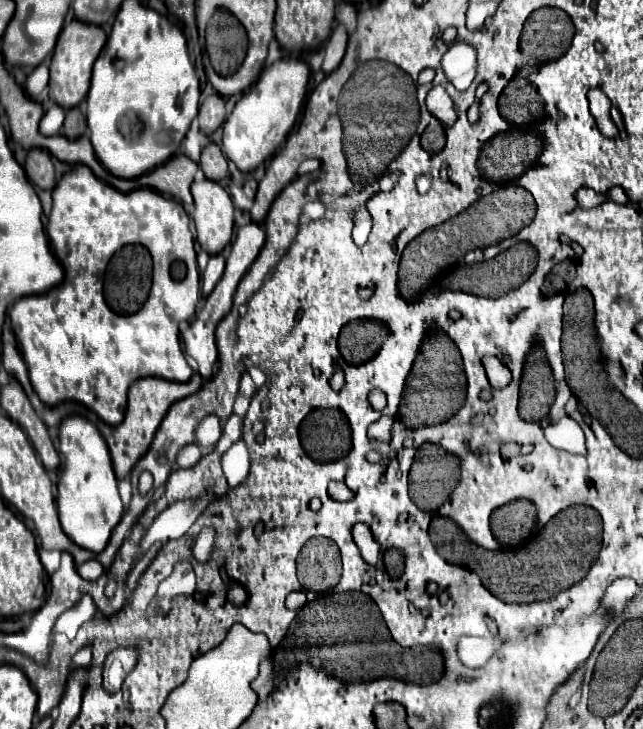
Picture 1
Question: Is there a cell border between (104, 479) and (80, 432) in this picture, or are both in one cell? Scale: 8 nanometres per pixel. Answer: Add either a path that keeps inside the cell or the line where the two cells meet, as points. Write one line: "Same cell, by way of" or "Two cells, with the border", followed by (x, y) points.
Same cell, by way of (97, 456)

